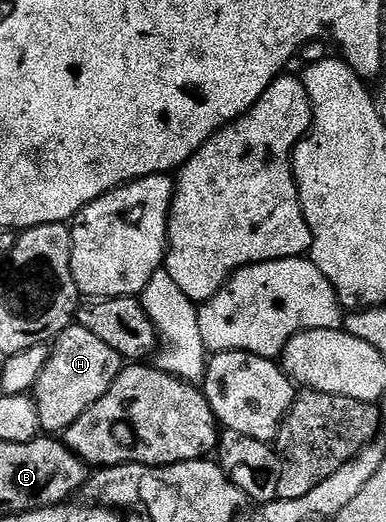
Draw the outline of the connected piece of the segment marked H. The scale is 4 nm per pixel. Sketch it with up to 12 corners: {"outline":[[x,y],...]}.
{"outline":[[68,327],[31,394],[41,430],[64,433],[119,377],[123,360]]}

